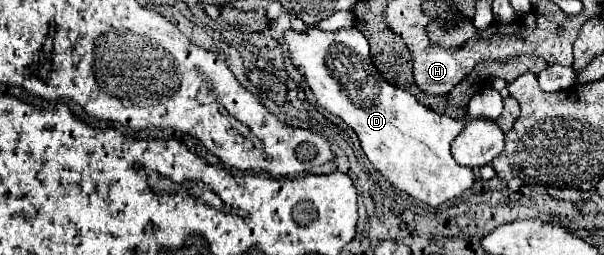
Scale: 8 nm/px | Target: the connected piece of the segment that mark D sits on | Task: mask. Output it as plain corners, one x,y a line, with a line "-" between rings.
310,27
306,33
296,33
288,31
284,35
292,63
298,67
298,71
304,75
306,83
310,85
316,101
330,111
332,115
338,115
344,123
348,123
356,135
360,137
360,145
370,159
370,163
400,191
408,193
416,201
422,201
426,205
438,207
454,197
460,197
466,189
474,185
474,173
468,167
462,167
454,161
450,155
450,143
454,137
462,131
464,119
450,119
446,115
434,113
432,109
424,107
422,103
416,101
414,95
410,95
404,89
388,85
378,69
370,61
368,53
368,43
366,37
356,29
338,29
338,31
320,31
318,27

